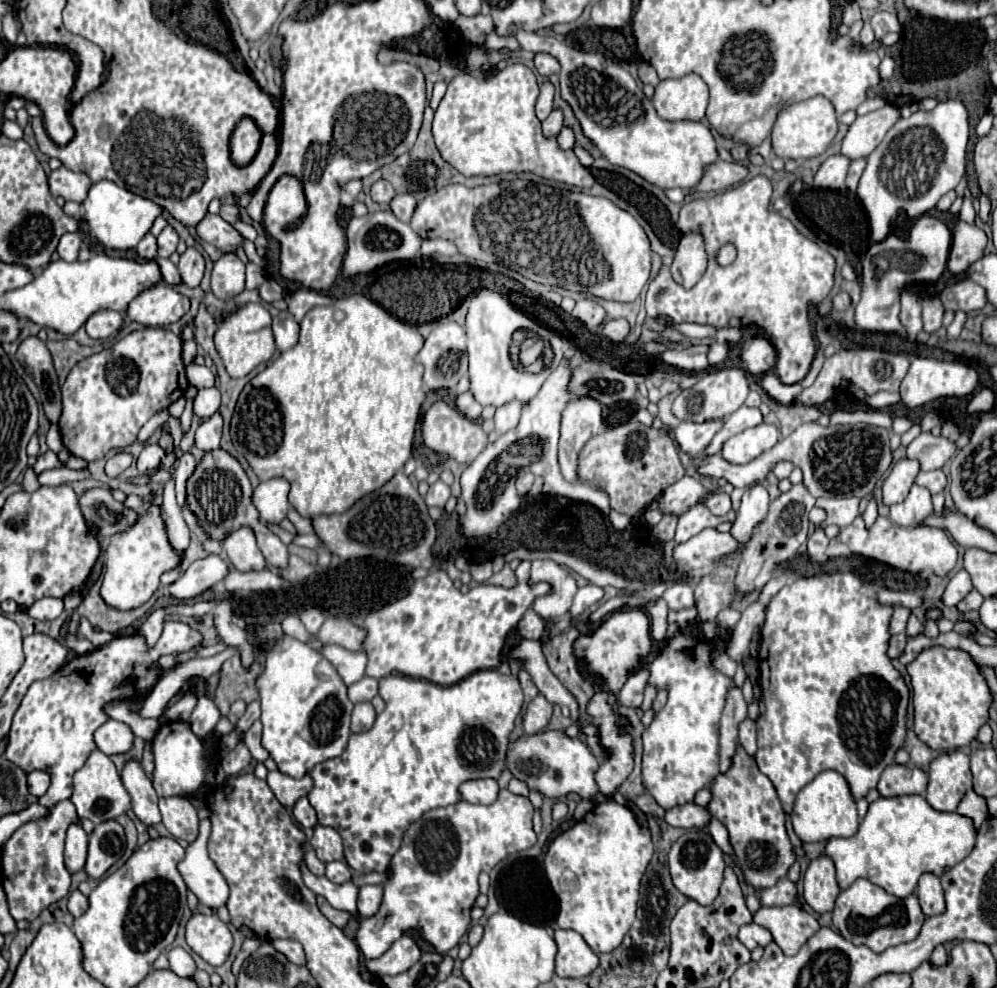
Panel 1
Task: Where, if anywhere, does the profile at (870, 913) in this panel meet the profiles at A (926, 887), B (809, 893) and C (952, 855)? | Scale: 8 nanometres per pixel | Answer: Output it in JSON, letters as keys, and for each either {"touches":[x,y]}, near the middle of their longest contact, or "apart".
{"A":{"touches":[919,905]},"B":{"touches":[834,901]},"C":{"touches":[879,887]}}

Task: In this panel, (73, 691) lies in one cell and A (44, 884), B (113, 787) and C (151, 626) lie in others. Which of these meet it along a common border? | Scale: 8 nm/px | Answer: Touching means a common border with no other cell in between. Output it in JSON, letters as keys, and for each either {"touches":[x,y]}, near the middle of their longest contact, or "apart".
{"A":{"touches":[59,802]},"B":{"touches":[77,770]},"C":{"touches":[145,638]}}

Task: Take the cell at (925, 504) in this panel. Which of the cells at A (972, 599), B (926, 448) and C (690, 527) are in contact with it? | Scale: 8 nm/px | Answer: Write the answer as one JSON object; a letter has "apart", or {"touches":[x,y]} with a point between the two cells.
{"A":"apart","B":"apart","C":"apart"}

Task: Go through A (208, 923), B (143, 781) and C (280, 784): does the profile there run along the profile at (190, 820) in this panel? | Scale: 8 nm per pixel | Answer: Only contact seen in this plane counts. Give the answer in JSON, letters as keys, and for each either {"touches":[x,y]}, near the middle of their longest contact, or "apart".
{"A":"apart","B":{"touches":[159,810]},"C":"apart"}

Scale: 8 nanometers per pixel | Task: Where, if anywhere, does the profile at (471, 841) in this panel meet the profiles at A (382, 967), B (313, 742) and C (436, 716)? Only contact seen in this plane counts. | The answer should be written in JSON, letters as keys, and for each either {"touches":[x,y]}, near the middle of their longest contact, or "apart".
{"A":{"touches":[390,947]},"B":"apart","C":{"touches":[416,821]}}

